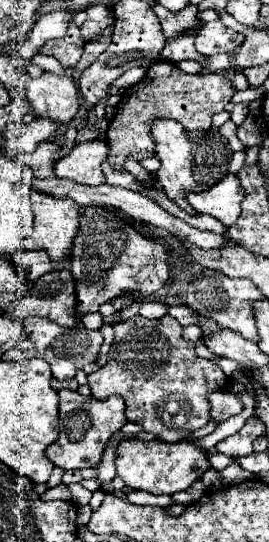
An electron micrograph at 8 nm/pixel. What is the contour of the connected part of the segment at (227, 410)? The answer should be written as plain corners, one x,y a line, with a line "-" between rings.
213,391
207,395
211,403
211,419
225,421
237,413
241,413
243,403
231,391

